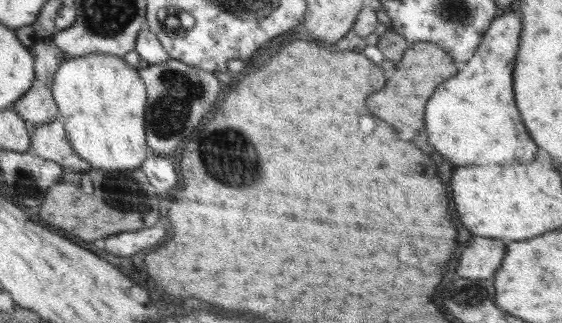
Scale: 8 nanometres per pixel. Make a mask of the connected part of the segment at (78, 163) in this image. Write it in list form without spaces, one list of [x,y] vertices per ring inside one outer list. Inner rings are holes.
[[[61,119],[36,125],[30,140],[30,150],[40,158],[52,160],[74,172],[92,168],[88,161],[74,152],[74,147],[66,138],[66,129]]]

